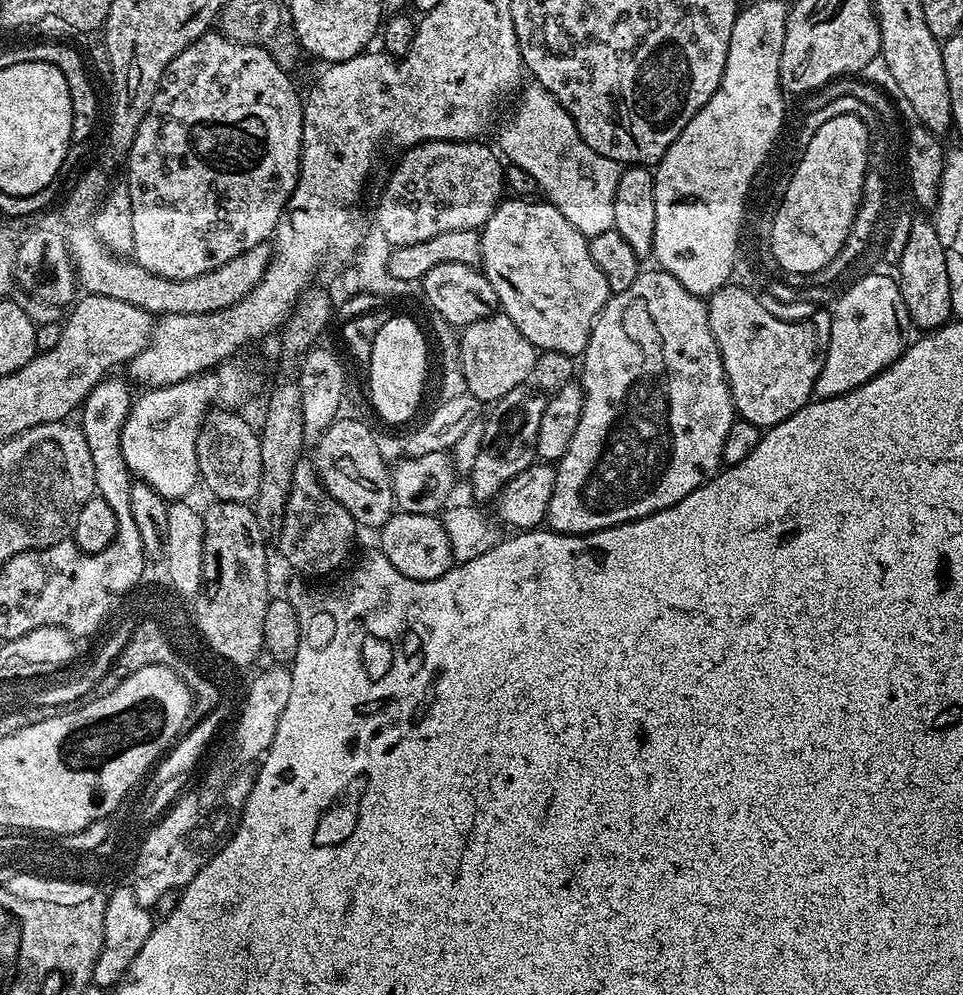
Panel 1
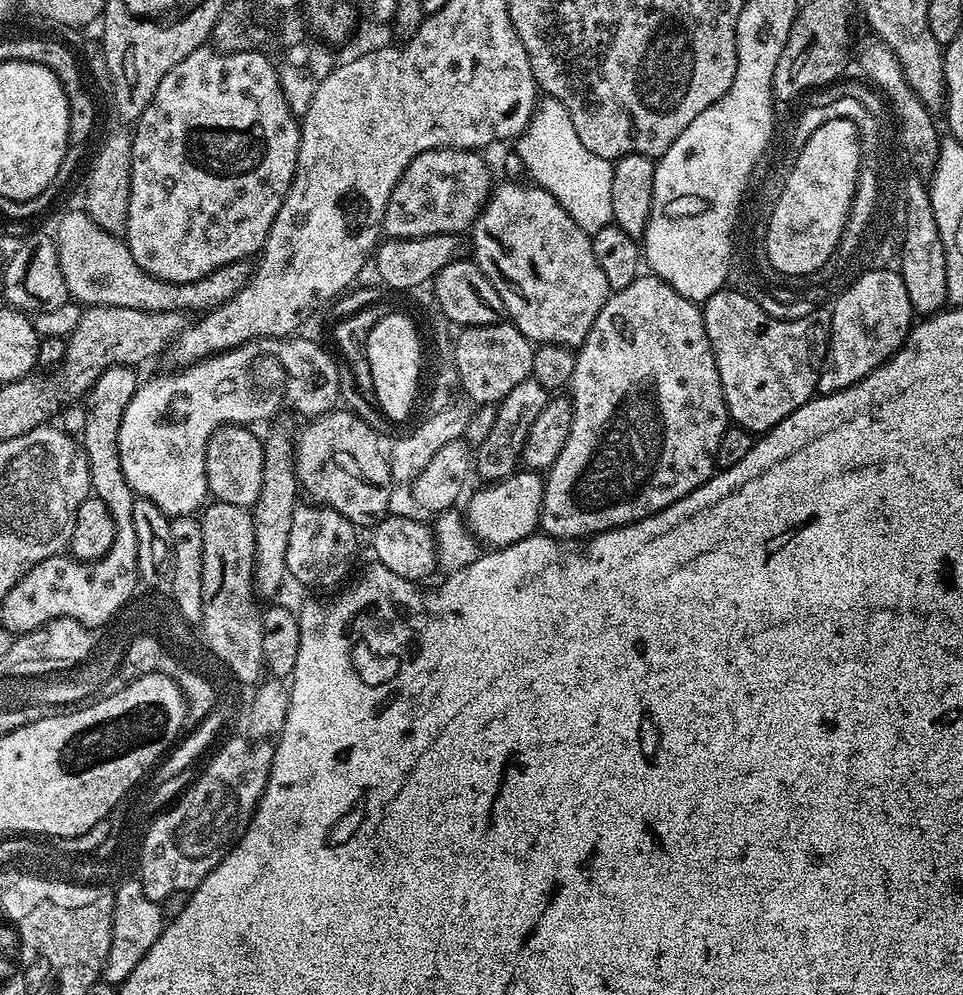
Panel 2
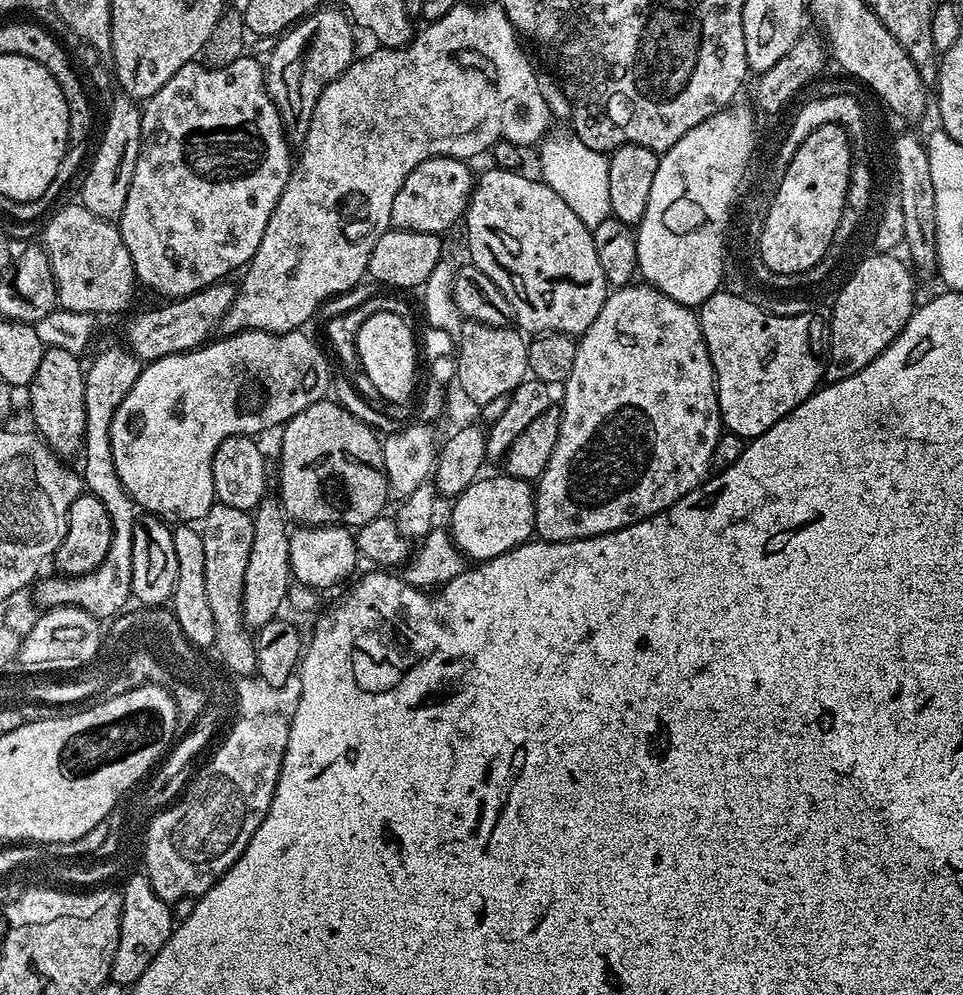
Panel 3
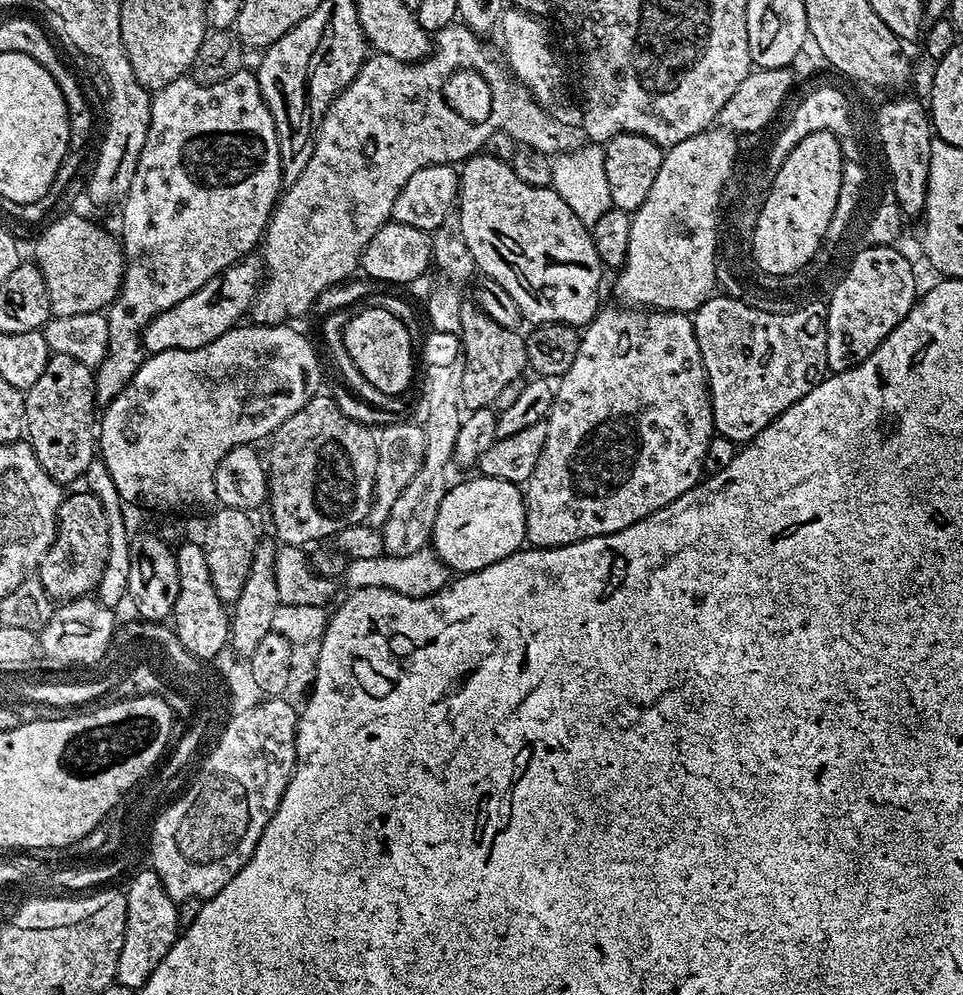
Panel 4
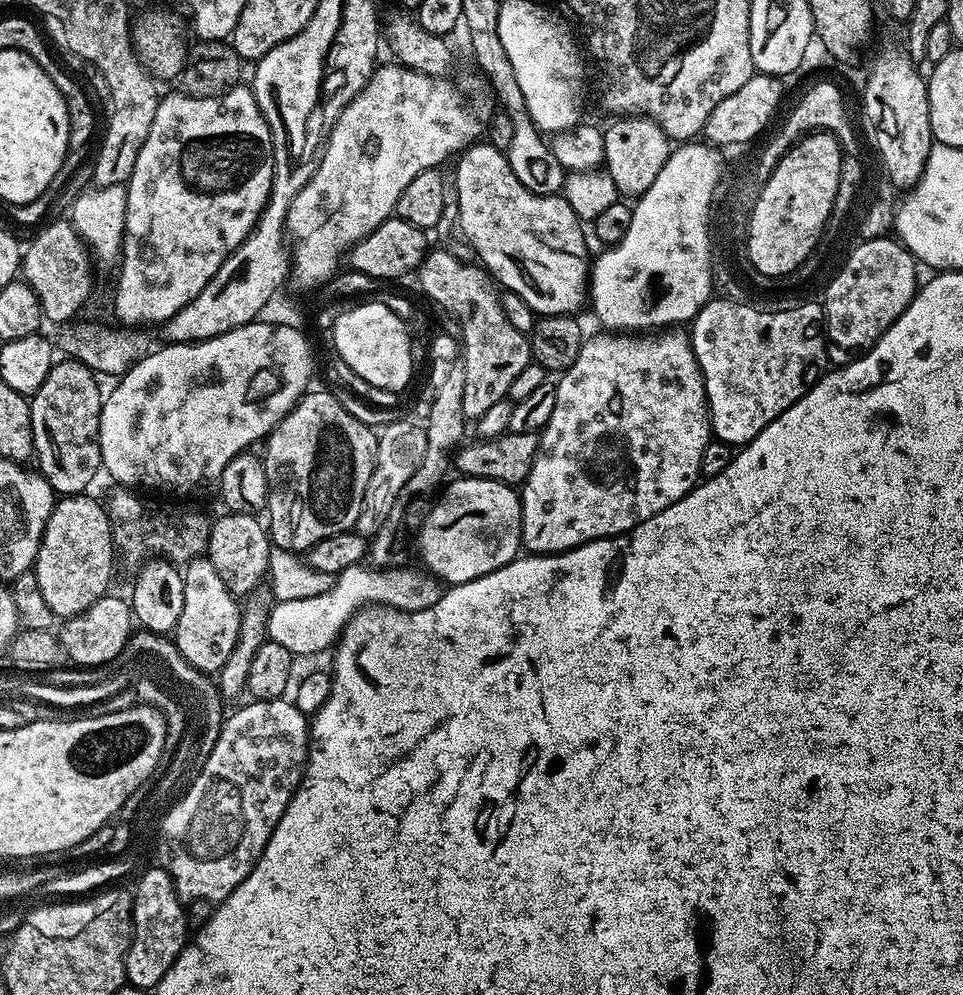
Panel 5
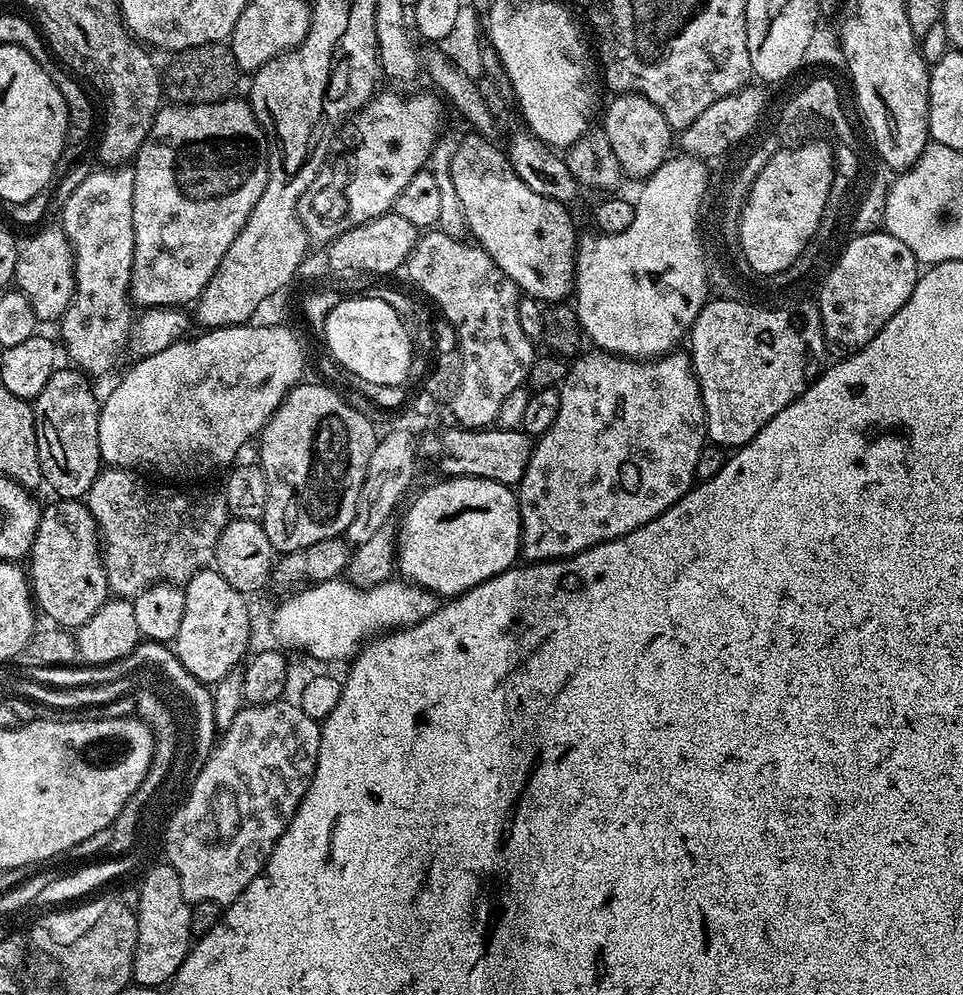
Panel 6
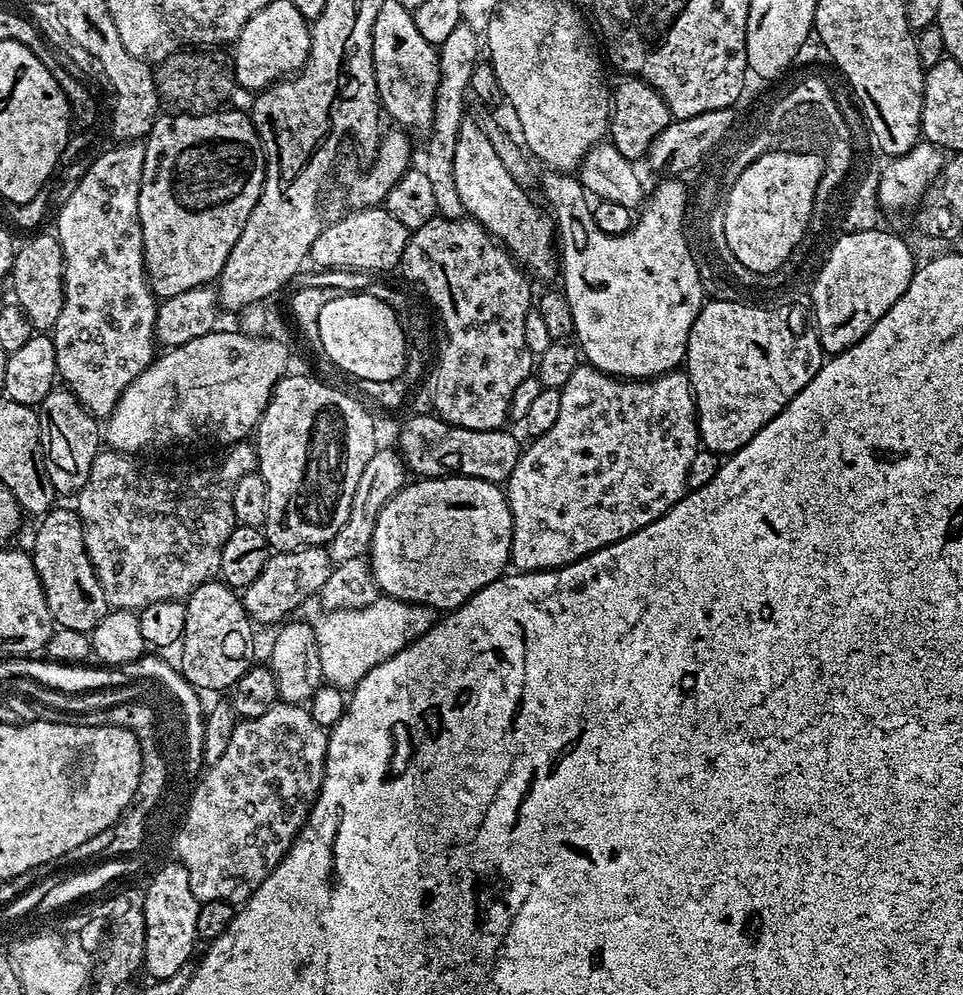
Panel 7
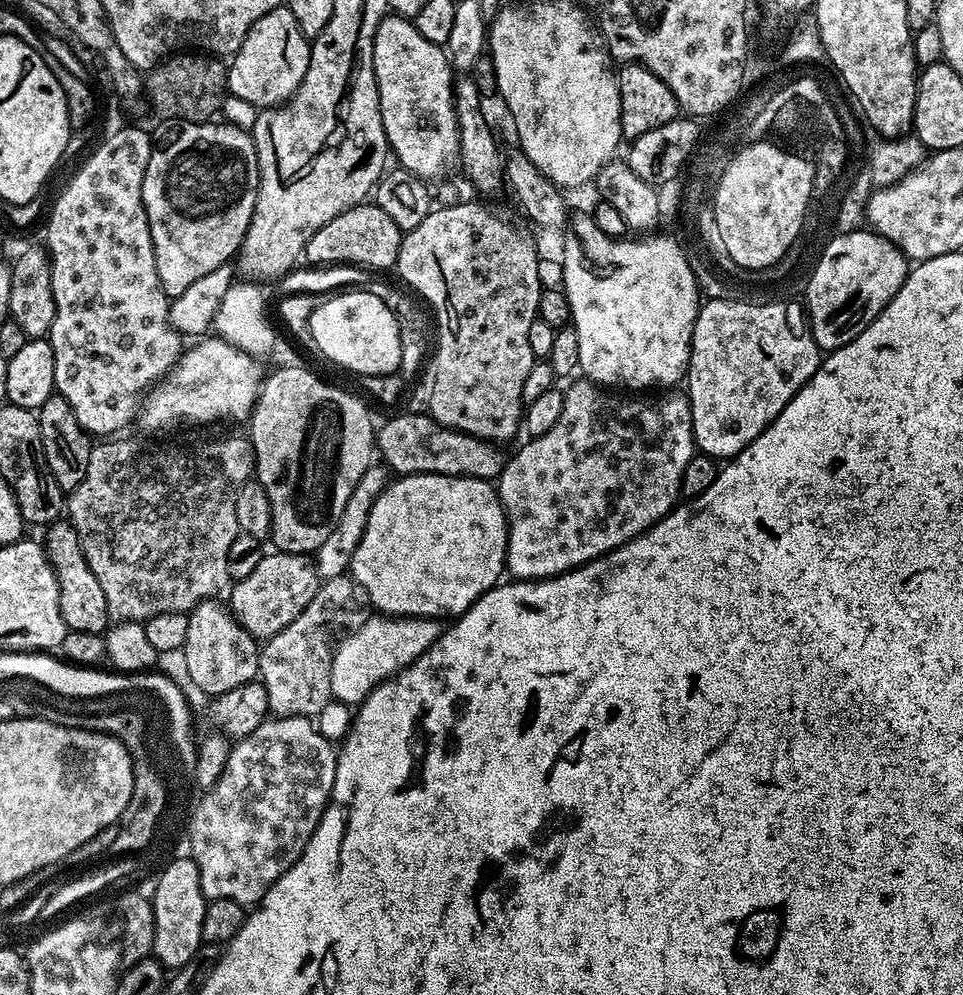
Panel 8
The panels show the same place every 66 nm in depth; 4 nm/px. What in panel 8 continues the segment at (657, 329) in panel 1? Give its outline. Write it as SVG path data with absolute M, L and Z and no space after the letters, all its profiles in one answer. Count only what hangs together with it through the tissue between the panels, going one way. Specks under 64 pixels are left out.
M576 378L569 384L572 385L564 392L562 415L558 417L558 422L554 422L553 428L546 430L546 434L531 437L527 441L529 444L522 445L513 456L511 453L498 477L500 501L508 519L508 553L504 563L507 575L513 581L548 580L551 576L560 576L564 572L569 572L571 568L580 568L591 560L596 560L599 556L613 552L618 546L630 542L634 537L648 531L663 516L667 516L681 499L682 474L686 470L690 458L697 451L696 440L692 436L692 407L683 391L672 390L667 394L657 395L660 396L657 400L644 400L648 398L619 400L616 397L619 395L609 394L603 387L593 384L590 380Z

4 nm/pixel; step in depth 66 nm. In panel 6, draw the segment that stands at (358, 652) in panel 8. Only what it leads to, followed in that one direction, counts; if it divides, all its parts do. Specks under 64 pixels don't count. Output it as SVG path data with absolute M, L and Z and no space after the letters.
M337 578L301 587L285 596L288 597L272 612L272 636L277 640L275 643L285 644L285 646L280 645L285 649L305 648L316 660L345 660L345 662L351 661L365 641L375 637L381 630L414 626L433 616L442 603L441 597L436 593L428 588L410 584L403 578L393 578L373 588L355 588L347 579Z

